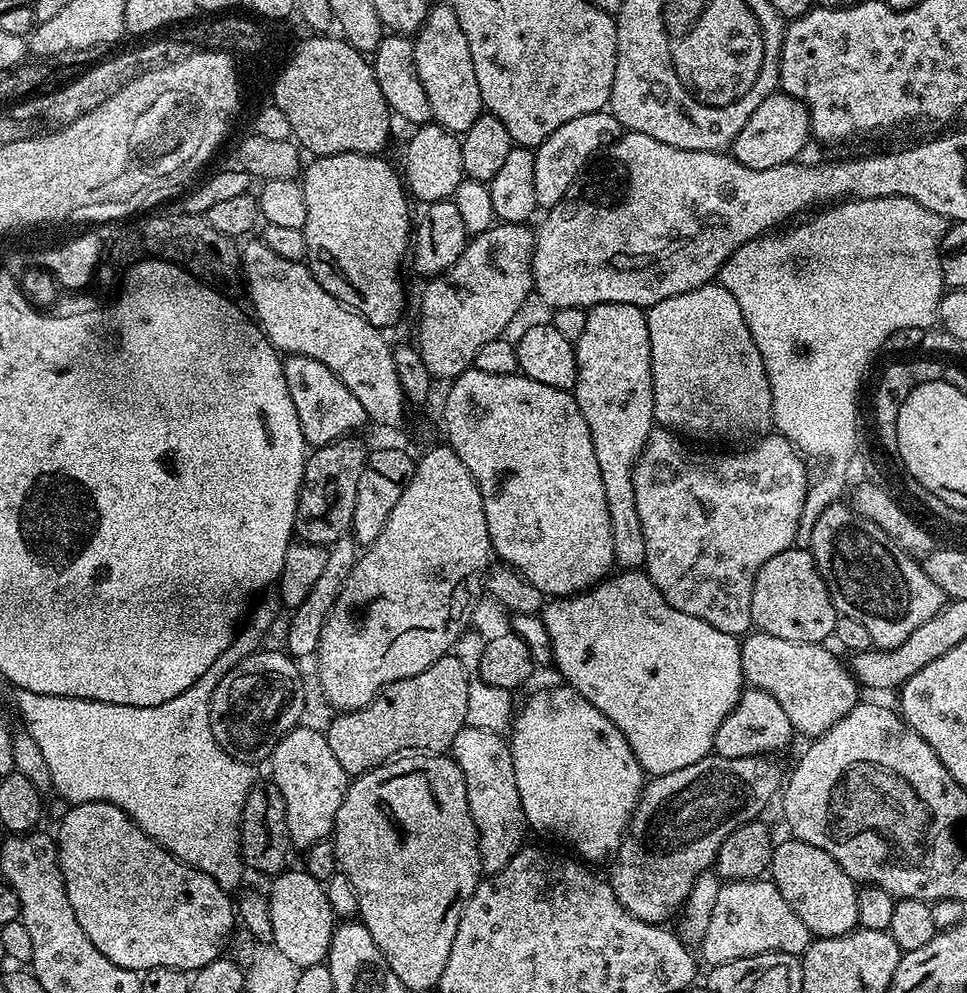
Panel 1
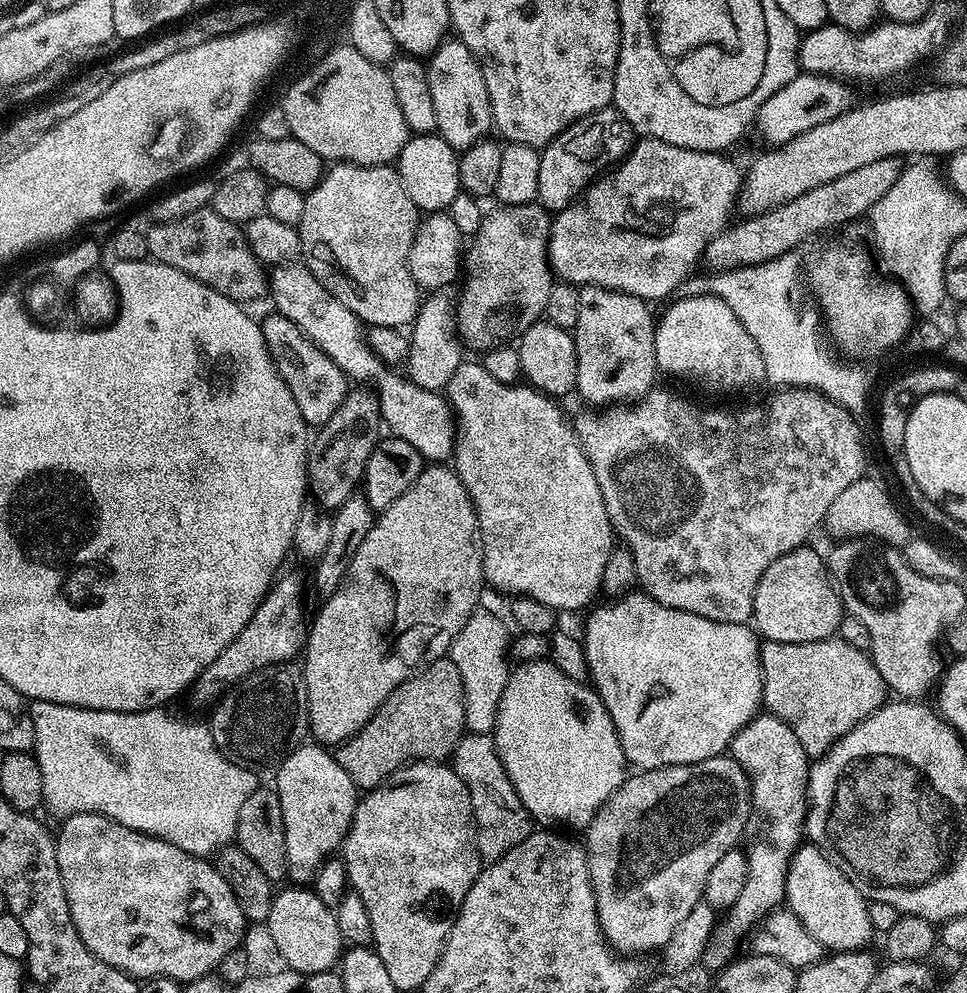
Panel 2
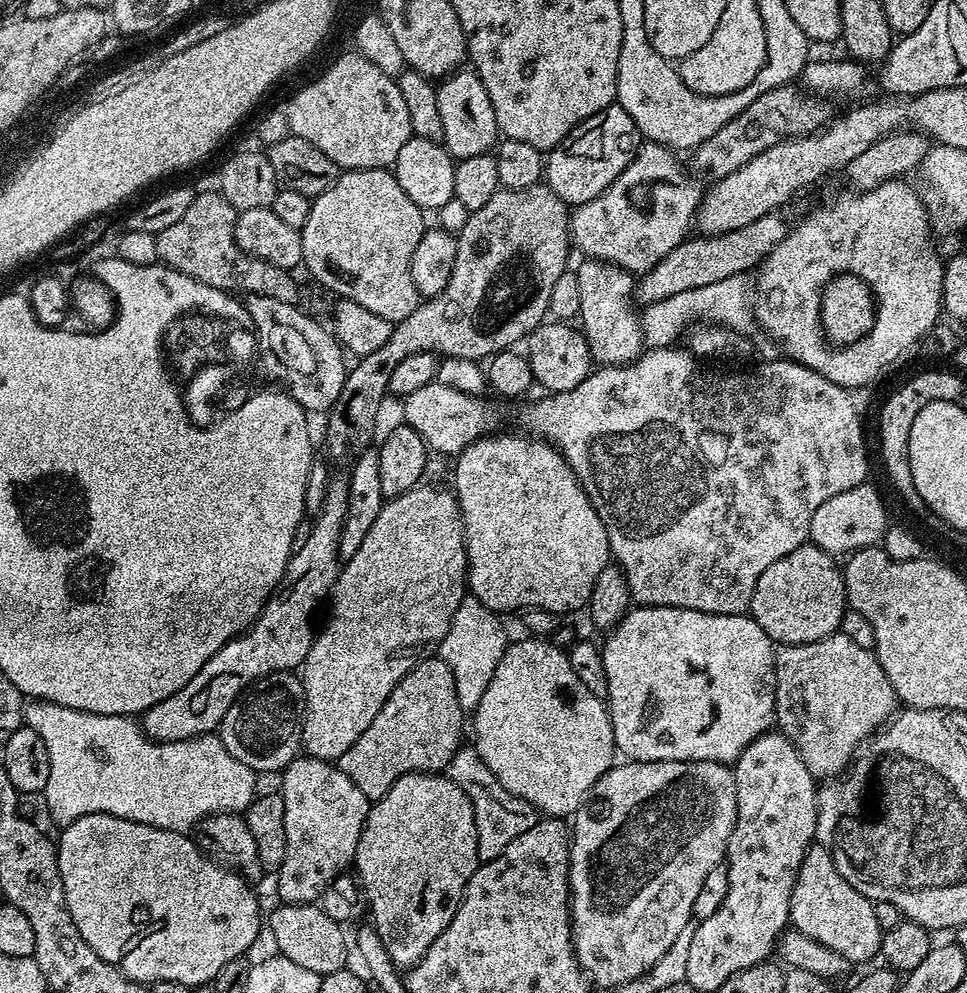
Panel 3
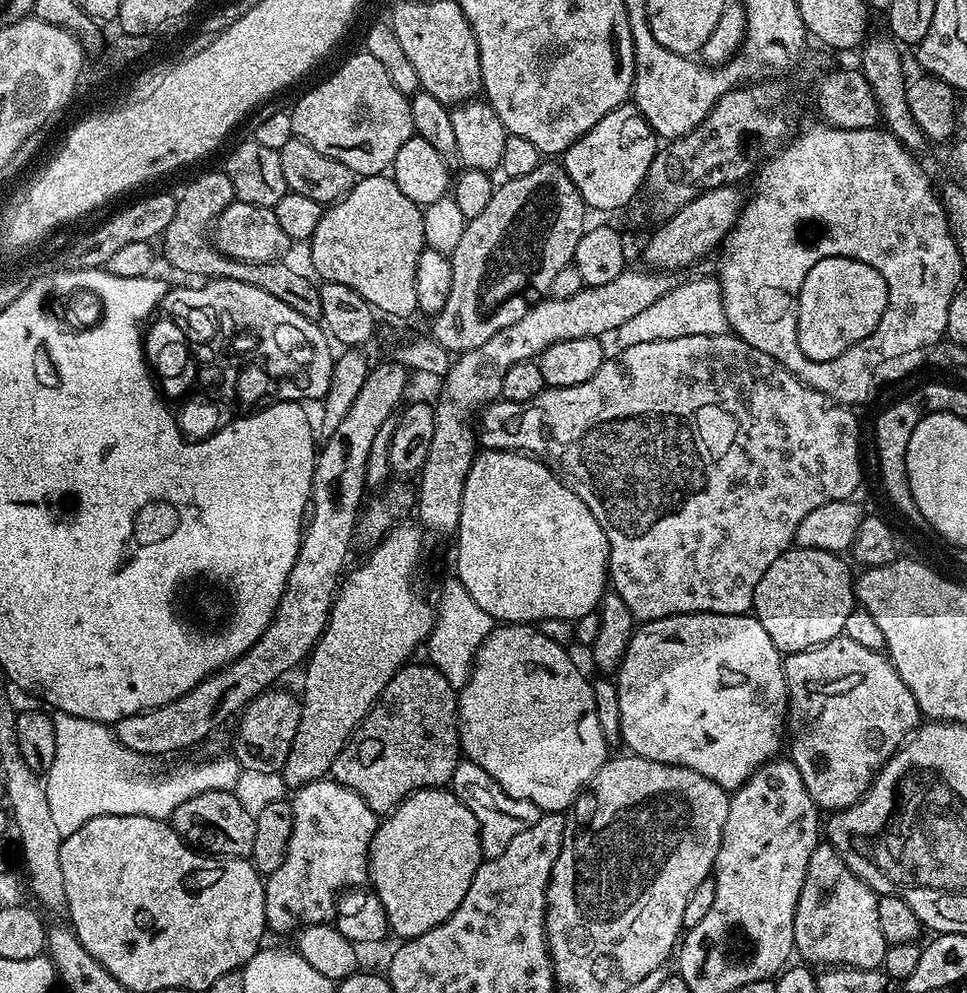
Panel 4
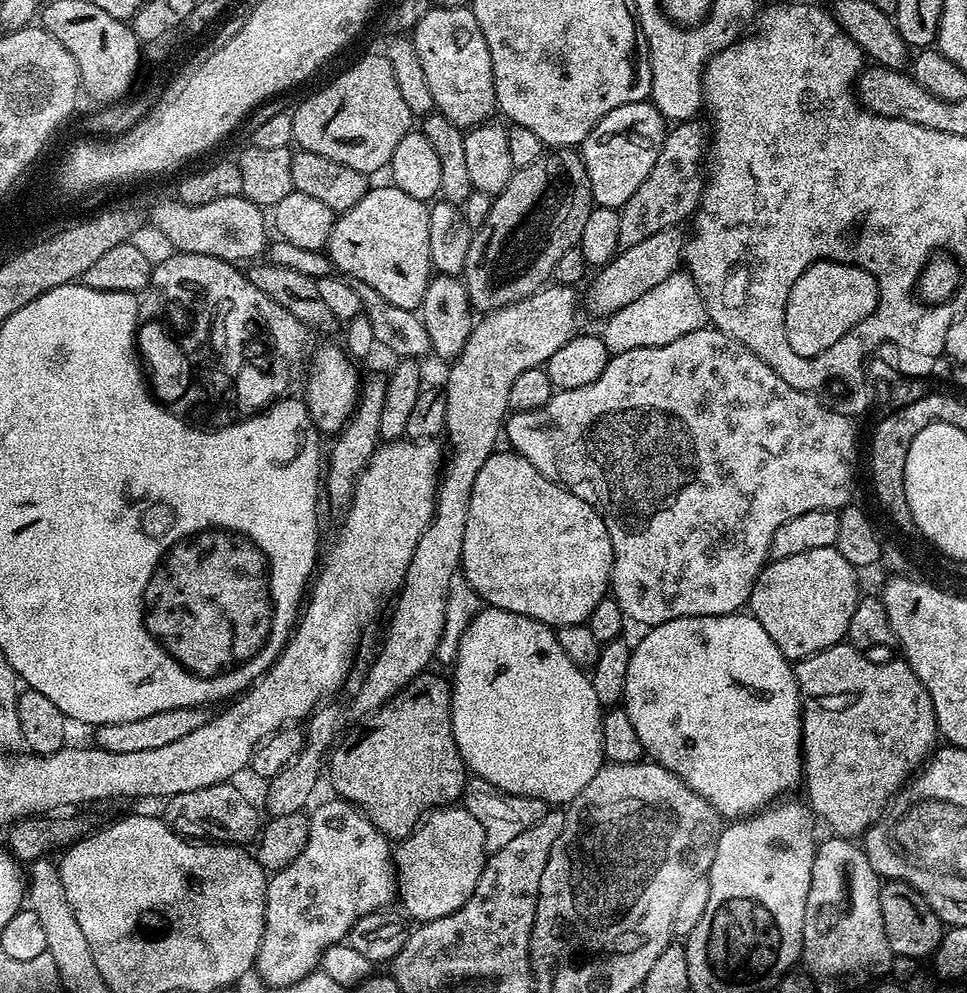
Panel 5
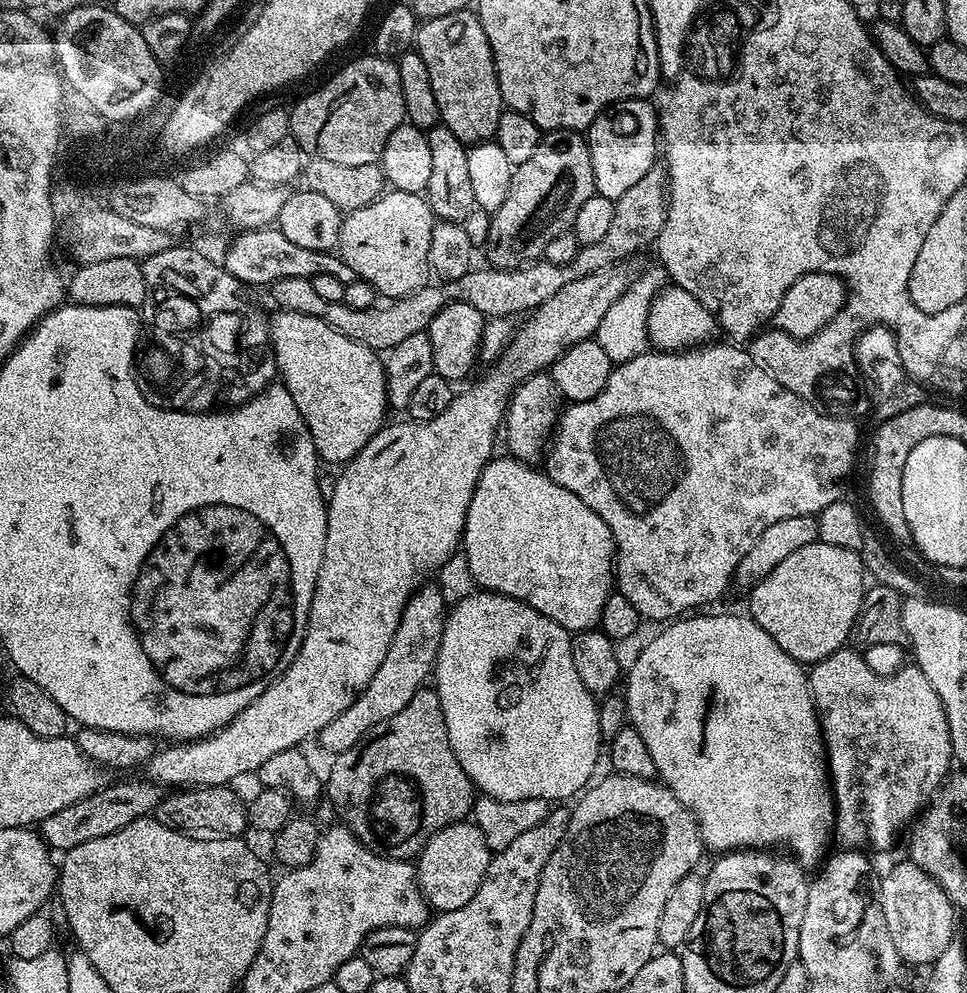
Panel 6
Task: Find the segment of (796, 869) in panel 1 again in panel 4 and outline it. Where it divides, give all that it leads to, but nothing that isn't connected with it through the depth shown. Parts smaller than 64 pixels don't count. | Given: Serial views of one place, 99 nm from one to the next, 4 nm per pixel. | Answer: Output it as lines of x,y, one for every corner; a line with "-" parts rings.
827,842
816,845
810,854
810,866
794,910
795,951
801,952
816,966
845,968
880,968
888,949
878,922
878,897
862,878
858,878
842,862

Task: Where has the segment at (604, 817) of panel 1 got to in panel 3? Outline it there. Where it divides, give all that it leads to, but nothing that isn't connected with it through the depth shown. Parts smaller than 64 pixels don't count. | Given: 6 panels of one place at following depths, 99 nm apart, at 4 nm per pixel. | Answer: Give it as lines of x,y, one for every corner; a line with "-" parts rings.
544,638
523,639
518,641
517,644
509,643
502,654
493,677
490,678
489,685
486,687
485,694
482,695
475,711
471,713
470,736
476,739
474,741
476,753
482,758
482,762
486,762
486,766
490,766
490,774
494,774
494,778
498,778
502,782
502,786
506,786
506,790
510,790
510,794
520,796
526,802
530,802
536,808
537,813
543,814
545,817
568,818
579,810
581,804
591,793
592,787
598,782
598,778
605,776
609,768
613,767
614,759
612,760
612,755
615,757
618,749
612,729
612,718
608,714
605,701
598,699
594,694
590,694
590,690
586,690
586,686
582,686
582,681
574,675
565,649
557,648
555,644

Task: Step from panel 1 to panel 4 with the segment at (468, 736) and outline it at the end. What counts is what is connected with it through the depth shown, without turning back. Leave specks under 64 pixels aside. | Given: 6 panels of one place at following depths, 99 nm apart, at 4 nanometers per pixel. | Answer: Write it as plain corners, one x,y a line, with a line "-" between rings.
467,758
461,759
460,765
454,770
450,791
468,807
474,818
478,818
484,860
498,858
498,854
510,846
510,841
522,834
522,830
530,830
530,826
534,826
542,814
534,802
526,798
510,798
510,794
506,794
506,790
502,790
502,786
498,786
498,782
494,782
494,778
482,770
482,766

